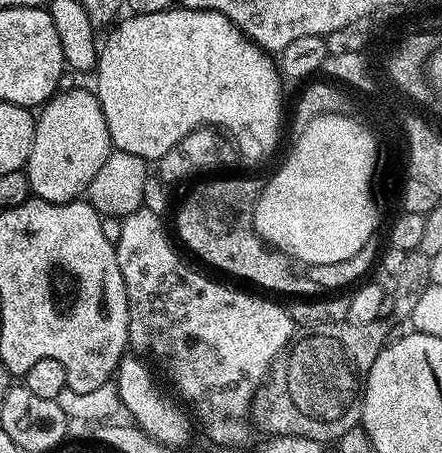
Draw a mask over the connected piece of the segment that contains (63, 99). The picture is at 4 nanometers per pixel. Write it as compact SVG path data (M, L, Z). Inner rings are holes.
M90 88L56 92L38 110L33 151L29 151L26 175L34 196L49 203L78 201L86 194L93 175L113 151L109 127L101 111L98 96ZM88 89L88 90L87 90Z

